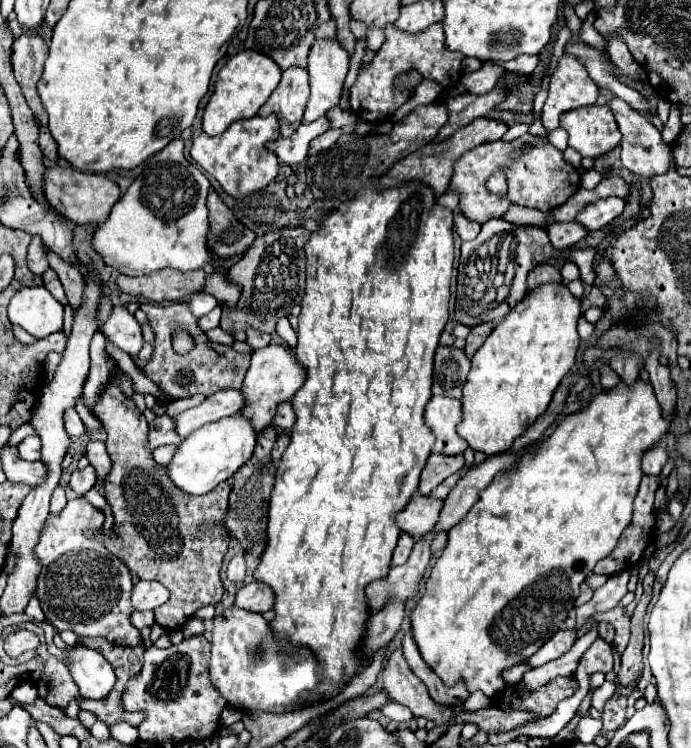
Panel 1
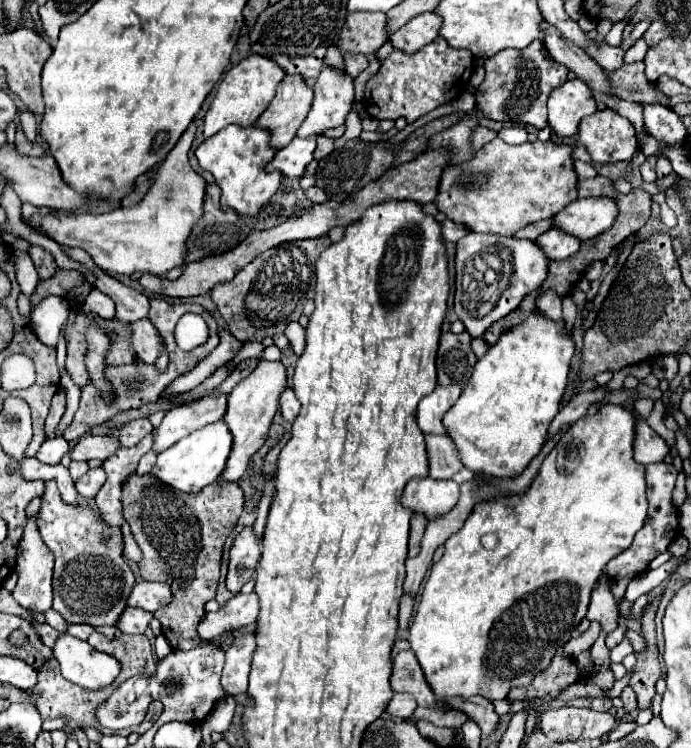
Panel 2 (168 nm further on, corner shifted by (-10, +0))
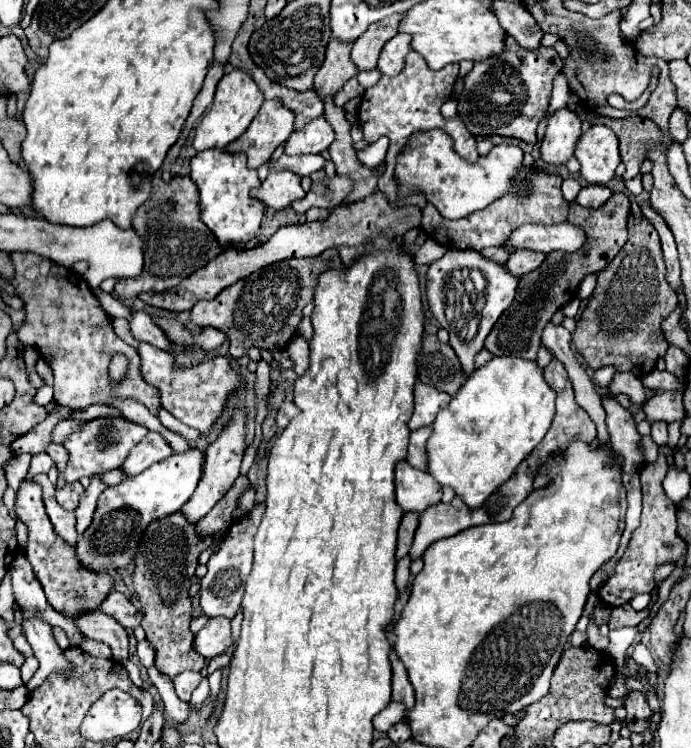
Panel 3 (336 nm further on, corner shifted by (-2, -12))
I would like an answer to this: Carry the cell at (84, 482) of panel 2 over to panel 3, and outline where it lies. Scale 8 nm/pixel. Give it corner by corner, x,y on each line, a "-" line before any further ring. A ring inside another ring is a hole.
73,482
73,484
67,484
63,488
57,490
57,502
67,508
67,510
75,510
79,506
79,500
83,496
85,488
81,486
81,482

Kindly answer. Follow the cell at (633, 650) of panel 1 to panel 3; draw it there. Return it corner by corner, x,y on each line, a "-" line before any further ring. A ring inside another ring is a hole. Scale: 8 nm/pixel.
631,690
623,702
625,710
627,710
627,718
625,718
625,726
631,730
631,732
643,732
649,722
651,722
651,708
645,700
645,694
639,692
639,690

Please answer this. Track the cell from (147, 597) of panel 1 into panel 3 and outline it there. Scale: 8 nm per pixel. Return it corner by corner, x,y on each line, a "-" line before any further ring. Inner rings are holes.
117,590
109,592
105,602
99,606
99,610
109,614
109,616
113,616
115,620
119,620
119,624
123,624
129,630
135,630
143,620
143,612
139,612
135,608
131,598
127,598
125,594
121,594

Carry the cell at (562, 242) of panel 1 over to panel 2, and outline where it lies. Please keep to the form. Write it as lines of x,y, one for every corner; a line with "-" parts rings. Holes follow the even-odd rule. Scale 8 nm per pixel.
551,228
547,232
543,232
535,244
545,252
545,256
549,260
563,260
571,254
575,254
579,250
579,240
575,240
575,236
567,236
565,232
559,232
557,228

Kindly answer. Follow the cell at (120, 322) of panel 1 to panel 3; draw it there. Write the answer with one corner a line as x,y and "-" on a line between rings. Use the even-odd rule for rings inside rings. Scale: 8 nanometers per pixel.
139,342
137,352
141,356
143,380
161,390
163,408
169,410
183,424
187,424
203,434
207,434
211,424
221,416
227,396
243,386
239,372
233,370
223,356
217,356
217,358
203,362
195,368
175,368
173,356
169,352
163,352
163,350
151,346
151,344

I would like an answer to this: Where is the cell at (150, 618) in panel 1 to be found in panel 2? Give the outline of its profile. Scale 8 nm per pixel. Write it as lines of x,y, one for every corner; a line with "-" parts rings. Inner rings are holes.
127,606
119,620
117,620
117,628
123,632
123,634
143,634
145,628
149,626
153,614
151,612
143,612
139,608
131,608

